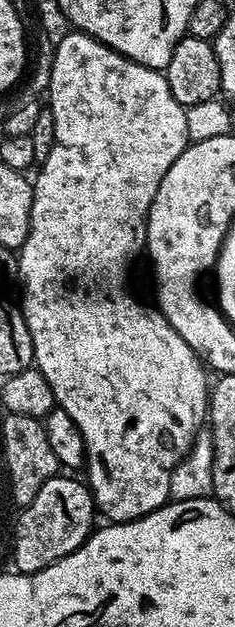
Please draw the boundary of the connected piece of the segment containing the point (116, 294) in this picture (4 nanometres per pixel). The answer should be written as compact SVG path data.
M77 30L67 31L66 37L59 44L53 45L54 61L50 64L50 104L48 111L52 114L54 125L56 126L56 138L52 146L52 154L48 154L48 158L41 161L40 167L37 169L38 177L33 177L34 197L32 198L32 214L30 215L30 225L28 226L28 236L24 238L21 248L16 252L16 280L22 283L22 308L20 314L24 318L24 322L28 326L28 334L32 334L32 350L34 351L34 364L40 370L40 374L44 374L44 378L48 378L48 386L52 386L52 394L54 395L54 403L57 407L63 408L70 417L72 422L76 422L77 429L80 430L80 438L84 438L86 443L86 462L84 465L85 483L90 489L90 493L94 495L94 507L99 513L102 512L110 522L121 522L123 520L138 520L142 516L147 516L149 512L155 512L156 509L162 507L171 499L170 494L170 479L172 478L172 470L181 462L190 451L196 437L199 435L200 429L203 427L204 421L208 416L208 380L206 384L207 369L204 367L198 355L192 350L192 346L188 346L188 342L184 342L184 338L180 338L180 334L176 334L176 330L172 330L172 326L162 317L161 312L153 307L145 308L142 304L137 304L130 297L130 292L126 289L126 279L130 276L130 267L134 264L134 259L138 255L143 255L146 246L146 219L150 213L152 202L156 198L156 190L160 190L160 182L164 182L164 174L168 174L168 170L172 166L172 162L176 162L176 158L180 158L180 154L185 150L187 144L191 143L188 134L188 123L186 121L186 109L183 108L180 102L176 102L176 98L172 98L172 90L168 90L168 82L165 75L159 69L149 68L148 66L140 66L136 62L132 62L128 58L124 58L124 54L120 54L116 50L112 50L108 46L104 46L104 42L100 42L96 38L92 38L88 34Z

